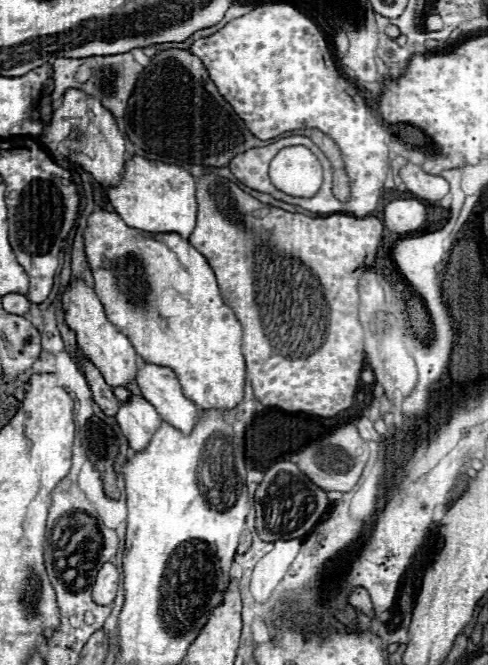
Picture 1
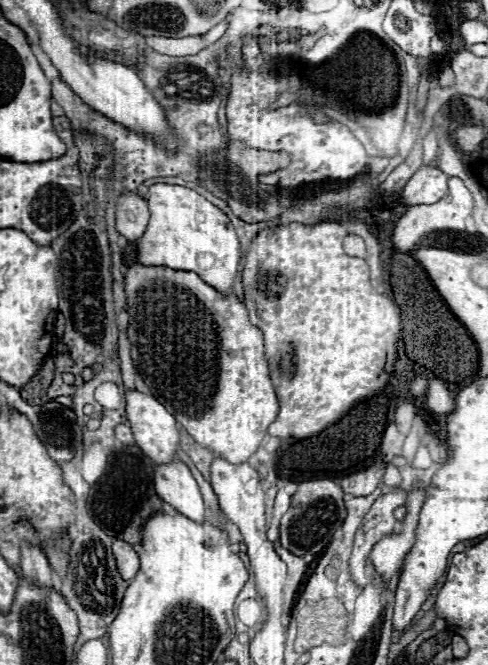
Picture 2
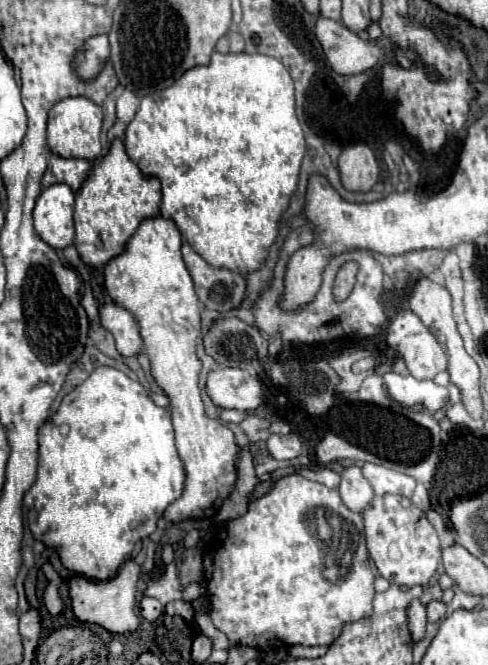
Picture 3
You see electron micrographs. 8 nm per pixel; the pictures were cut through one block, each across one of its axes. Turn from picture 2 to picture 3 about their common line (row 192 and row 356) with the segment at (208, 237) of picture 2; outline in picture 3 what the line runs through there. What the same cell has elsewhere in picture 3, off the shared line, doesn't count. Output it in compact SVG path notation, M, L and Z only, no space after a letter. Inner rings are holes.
M162 216L148 218L130 238L126 252L116 256L104 268L106 292L118 306L132 312L132 316L138 320L144 352L150 358L152 378L170 400L168 412L176 430L176 448L186 468L186 488L182 496L164 510L166 522L212 518L236 486L236 460L240 452L236 436L228 424L208 418L204 410L198 386L202 362L196 356L196 346L202 338L202 304L194 292L180 246L182 236L172 220Z

